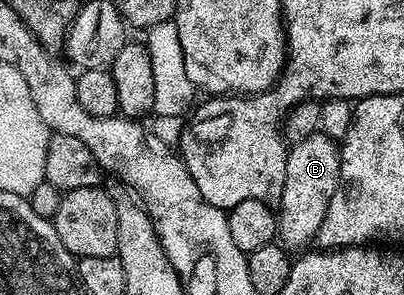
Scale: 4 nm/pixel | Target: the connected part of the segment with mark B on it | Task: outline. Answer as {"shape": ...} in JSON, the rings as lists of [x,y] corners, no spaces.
{"shape":[[[320,130],[311,132],[305,140],[297,140],[288,148],[284,185],[278,201],[278,208],[281,208],[278,212],[278,240],[283,247],[304,250],[315,241],[326,218],[326,210],[342,183],[341,167],[342,152],[337,141]]]}

